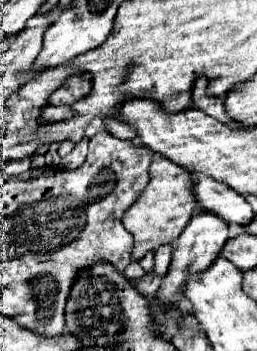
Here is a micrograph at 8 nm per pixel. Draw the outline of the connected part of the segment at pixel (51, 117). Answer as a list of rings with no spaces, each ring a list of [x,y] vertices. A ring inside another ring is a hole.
[[[48,105],[42,110],[41,120],[44,123],[54,123],[62,120],[68,120],[73,117],[74,113],[69,106]]]

